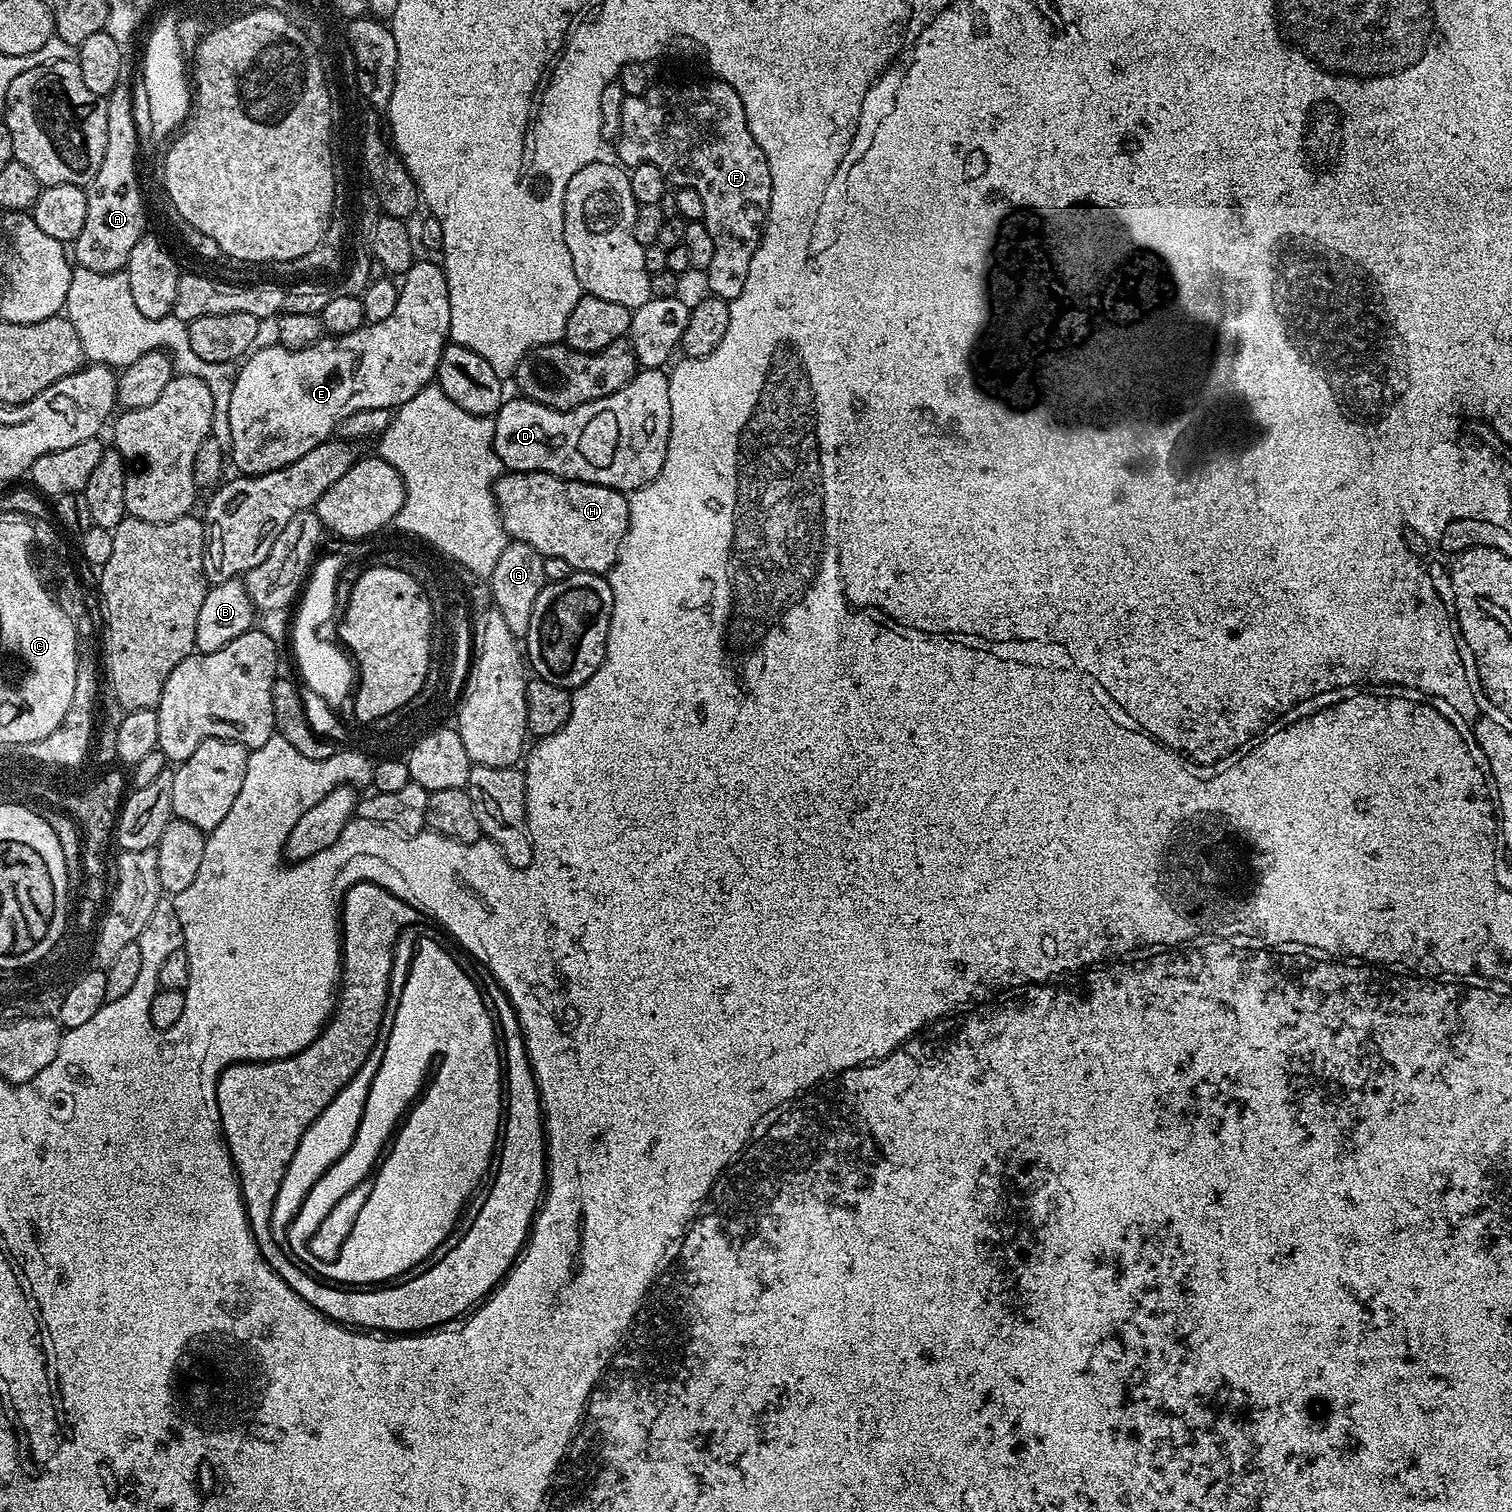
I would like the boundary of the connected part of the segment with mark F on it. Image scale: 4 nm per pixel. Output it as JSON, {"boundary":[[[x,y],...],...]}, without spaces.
{"boundary":[[[708,78],[705,84],[692,84],[689,88],[656,88],[649,87],[643,96],[625,96],[622,106],[622,118],[620,119],[620,135],[614,141],[616,147],[615,159],[624,166],[635,166],[638,164],[653,164],[662,170],[662,174],[668,179],[669,185],[679,186],[681,188],[693,188],[702,194],[702,206],[704,207],[704,219],[702,223],[706,230],[710,230],[710,238],[714,238],[714,258],[706,270],[708,276],[708,289],[711,295],[717,296],[719,300],[733,300],[742,294],[742,286],[746,286],[746,274],[750,274],[750,262],[754,254],[760,248],[760,238],[764,235],[764,226],[768,219],[770,210],[770,198],[772,197],[772,183],[770,182],[770,166],[766,162],[766,153],[762,146],[750,134],[750,126],[746,122],[746,110],[742,106],[742,98],[728,83],[719,78]]]}

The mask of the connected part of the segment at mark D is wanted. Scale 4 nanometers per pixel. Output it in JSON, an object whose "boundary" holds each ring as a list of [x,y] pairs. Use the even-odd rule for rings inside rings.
{"boundary":[[[640,368],[633,380],[622,390],[610,394],[606,398],[592,400],[588,404],[583,404],[577,408],[567,408],[560,412],[557,408],[547,408],[533,400],[523,398],[505,399],[504,405],[496,411],[494,417],[494,434],[492,435],[492,445],[498,454],[498,458],[503,462],[508,472],[549,472],[555,476],[561,476],[563,480],[581,480],[587,484],[597,484],[607,488],[616,488],[619,492],[631,494],[642,486],[654,482],[666,462],[666,450],[668,449],[668,435],[670,434],[670,386],[668,385],[668,372],[658,368]]]}

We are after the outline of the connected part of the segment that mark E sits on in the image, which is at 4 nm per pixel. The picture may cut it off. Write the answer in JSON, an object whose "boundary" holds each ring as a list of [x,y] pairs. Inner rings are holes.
{"boundary":[[[420,258],[417,259],[415,264],[410,266],[406,284],[400,290],[398,306],[394,306],[394,314],[390,314],[390,318],[382,318],[382,322],[377,324],[365,323],[363,328],[354,330],[350,334],[342,334],[341,336],[325,335],[323,338],[306,345],[302,349],[290,349],[283,346],[263,348],[262,346],[253,351],[239,365],[236,381],[234,382],[234,390],[230,396],[230,410],[228,411],[228,421],[230,422],[230,460],[231,463],[232,460],[236,463],[237,469],[235,471],[237,473],[246,476],[261,476],[267,472],[284,468],[290,462],[298,462],[298,458],[302,458],[302,454],[310,454],[310,450],[314,450],[314,446],[318,446],[323,440],[333,439],[334,433],[340,427],[340,423],[346,418],[350,418],[350,414],[361,412],[362,410],[378,410],[379,408],[395,410],[401,404],[410,402],[410,398],[414,398],[414,394],[418,394],[423,388],[429,387],[435,381],[436,368],[440,364],[442,350],[450,340],[448,334],[450,330],[450,294],[446,286],[446,274],[443,267],[439,263],[432,263],[436,262],[428,258]]]}

